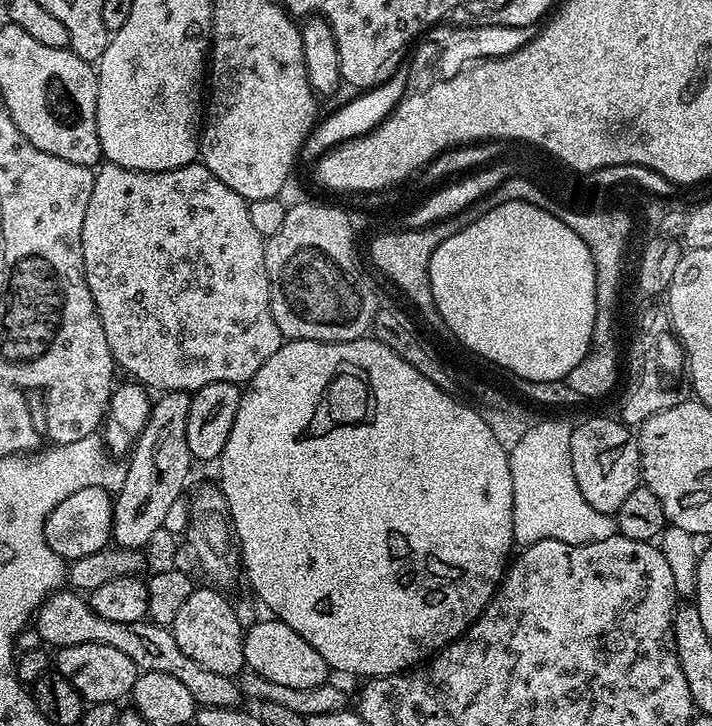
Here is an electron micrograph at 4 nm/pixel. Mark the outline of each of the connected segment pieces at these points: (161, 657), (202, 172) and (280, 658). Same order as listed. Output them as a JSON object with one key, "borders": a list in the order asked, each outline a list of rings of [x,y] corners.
{"borders":[[[[57,590],[47,596],[40,604],[34,617],[34,627],[45,645],[53,644],[53,649],[69,648],[79,644],[105,644],[114,646],[114,650],[122,650],[130,662],[140,672],[157,672],[171,674],[178,678],[186,690],[196,699],[200,708],[239,708],[242,704],[240,685],[226,674],[214,674],[214,670],[206,670],[206,666],[198,666],[178,646],[171,627],[153,624],[145,618],[138,622],[106,622],[94,614],[87,599],[75,590]]],[[[193,162],[178,170],[161,172],[139,172],[123,168],[117,164],[101,163],[94,172],[94,190],[90,194],[90,206],[86,206],[86,218],[82,218],[82,258],[84,259],[84,277],[90,286],[90,294],[96,303],[96,309],[106,330],[106,342],[110,342],[110,354],[121,369],[129,372],[133,381],[156,394],[165,392],[198,391],[210,382],[230,382],[247,385],[258,370],[280,349],[282,337],[272,317],[272,299],[264,261],[265,237],[254,230],[250,222],[248,201],[234,194],[226,182],[219,180],[203,162]]],[[[275,618],[257,619],[244,634],[244,662],[251,671],[262,674],[270,682],[278,682],[278,686],[294,686],[294,690],[310,690],[325,683],[329,679],[330,669],[327,662],[298,634],[298,630],[290,630],[286,622]]]]}

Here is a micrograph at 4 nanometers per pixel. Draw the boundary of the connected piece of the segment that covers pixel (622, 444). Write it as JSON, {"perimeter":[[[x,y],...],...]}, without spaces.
{"perimeter":[[[592,416],[580,425],[577,423],[570,438],[570,462],[574,466],[574,478],[578,478],[582,498],[586,498],[586,502],[599,512],[616,513],[627,496],[642,484],[637,433],[616,418]]]}

